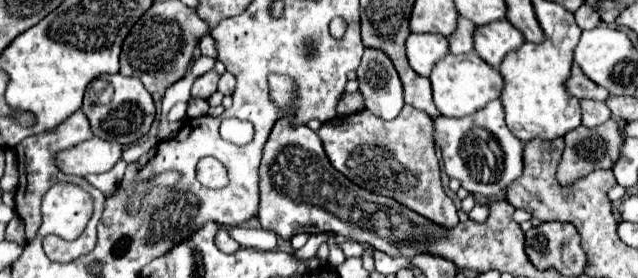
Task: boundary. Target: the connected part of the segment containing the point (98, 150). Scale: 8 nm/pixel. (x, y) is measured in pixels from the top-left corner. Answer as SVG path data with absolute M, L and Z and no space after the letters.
M91 138L87 142L81 142L73 148L61 150L61 154L55 154L57 168L63 174L97 174L111 170L121 158L121 144L107 142L101 138Z

